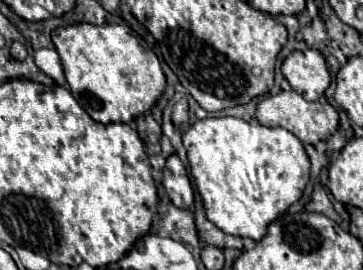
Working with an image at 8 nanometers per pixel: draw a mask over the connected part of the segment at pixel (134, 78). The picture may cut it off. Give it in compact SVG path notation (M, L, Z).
M77 23L51 33L75 101L99 123L129 123L147 113L165 89L165 75L153 49L129 25Z

